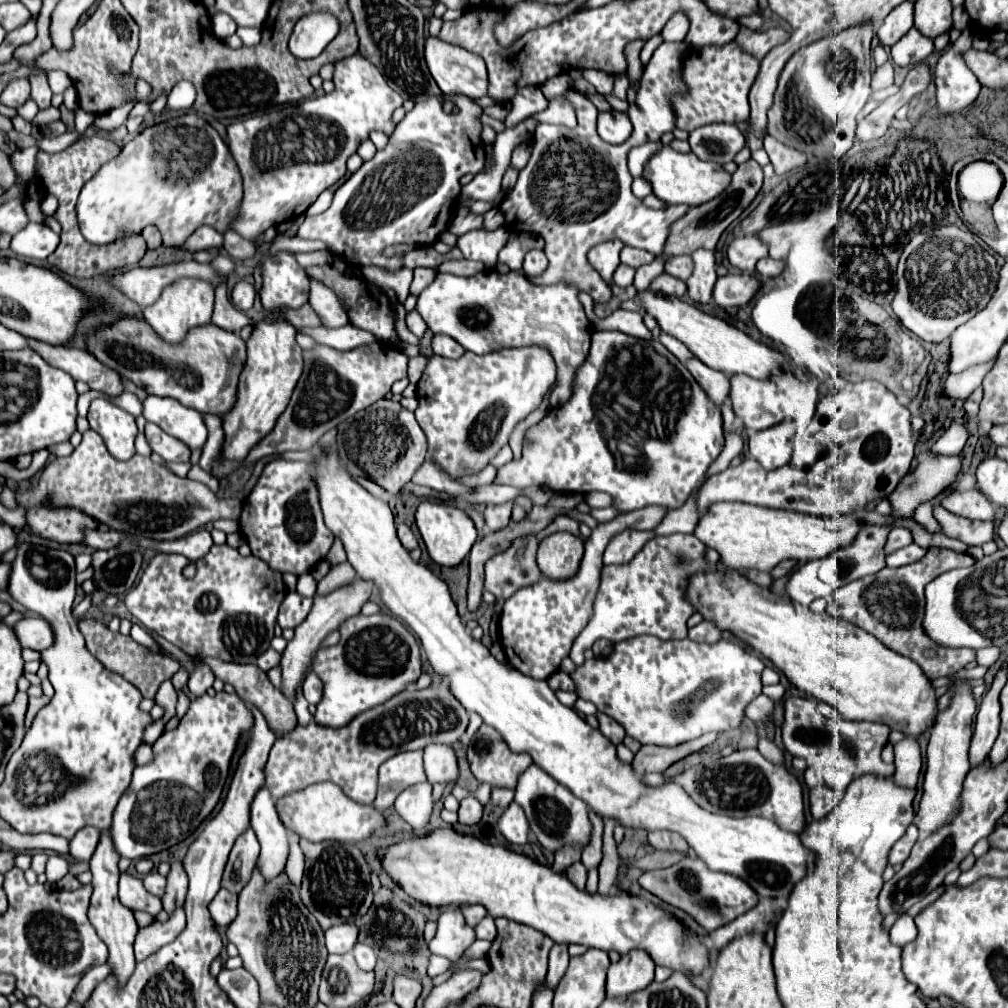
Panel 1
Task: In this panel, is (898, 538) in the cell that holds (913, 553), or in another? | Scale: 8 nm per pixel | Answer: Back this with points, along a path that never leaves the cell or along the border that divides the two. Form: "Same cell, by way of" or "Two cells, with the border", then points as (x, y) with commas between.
Two cells, with the border (885, 557), (888, 557), (890, 556), (890, 554), (893, 554), (896, 550), (900, 550), (900, 548), (905, 548), (906, 546), (909, 546), (913, 543)

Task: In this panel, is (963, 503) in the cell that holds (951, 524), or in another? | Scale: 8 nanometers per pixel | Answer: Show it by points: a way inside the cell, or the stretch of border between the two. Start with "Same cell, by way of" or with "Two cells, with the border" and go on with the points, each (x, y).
Two cells, with the border (941, 504), (948, 512), (952, 512), (956, 516), (994, 523)

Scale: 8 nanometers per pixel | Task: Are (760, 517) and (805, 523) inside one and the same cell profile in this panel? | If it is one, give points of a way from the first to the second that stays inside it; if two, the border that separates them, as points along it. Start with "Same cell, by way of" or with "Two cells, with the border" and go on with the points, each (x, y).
Same cell, by way of (802, 525)

